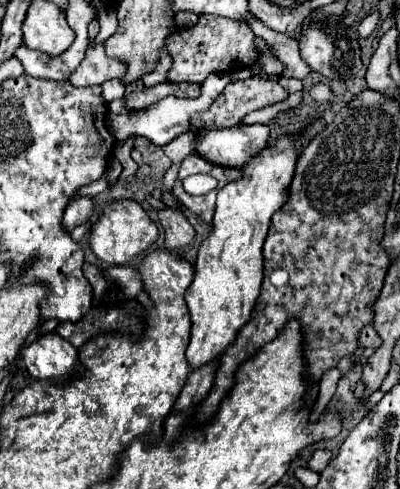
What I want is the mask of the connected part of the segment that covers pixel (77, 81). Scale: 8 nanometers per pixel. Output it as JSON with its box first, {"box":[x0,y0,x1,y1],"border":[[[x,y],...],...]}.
{"box":[69,42,127,88],"border":[[[99,42],[87,48],[83,62],[71,72],[69,82],[77,88],[85,88],[93,84],[103,84],[111,78],[123,78],[125,72],[127,64],[121,62],[119,58],[109,58],[105,54],[103,42]]]}

